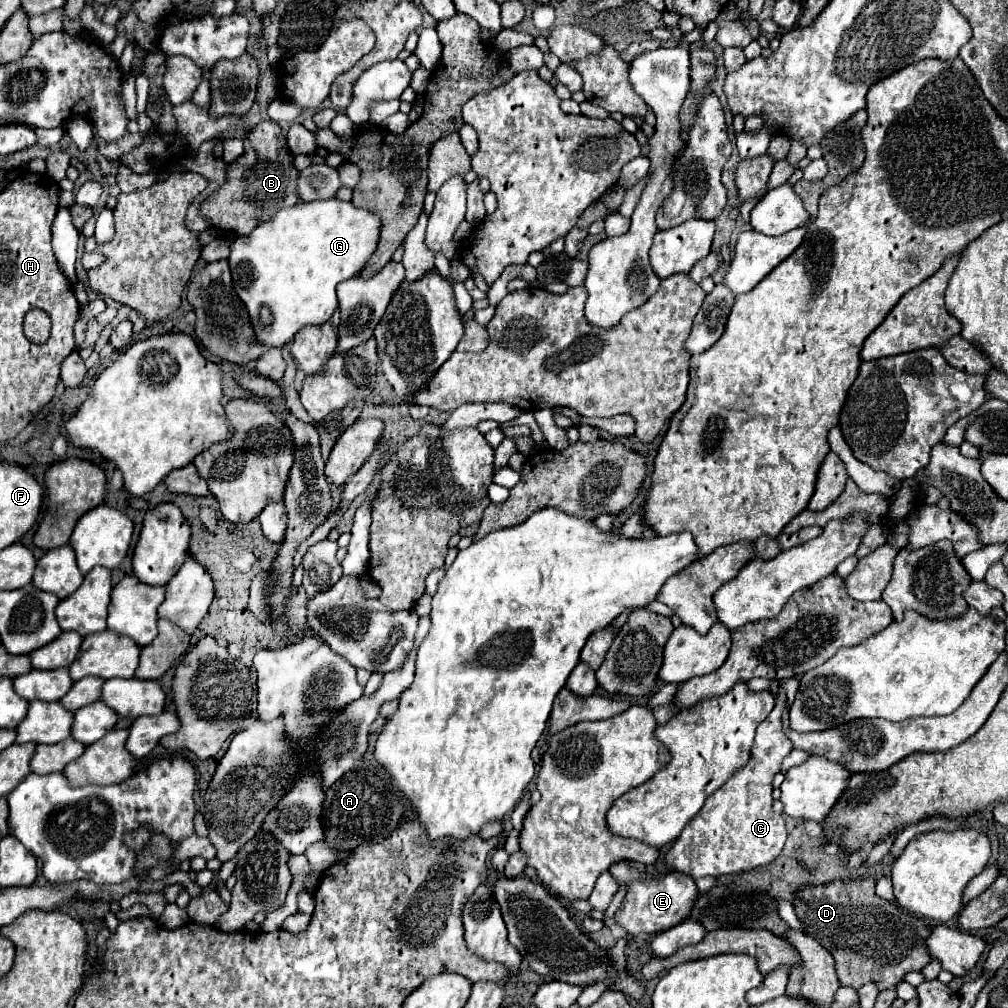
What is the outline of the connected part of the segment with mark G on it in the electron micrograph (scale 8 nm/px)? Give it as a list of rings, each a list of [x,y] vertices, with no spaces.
[[[316,200],[300,202],[296,206],[280,210],[270,222],[260,224],[252,234],[236,238],[230,246],[230,268],[234,290],[248,308],[258,342],[264,346],[284,346],[294,340],[296,332],[304,326],[322,326],[332,318],[338,308],[336,286],[348,278],[358,276],[370,254],[374,254],[380,238],[380,226],[376,214],[364,208],[356,208],[352,202],[342,200]]]

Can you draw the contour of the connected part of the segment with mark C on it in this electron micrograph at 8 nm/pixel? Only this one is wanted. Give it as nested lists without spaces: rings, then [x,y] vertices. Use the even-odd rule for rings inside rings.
[[[780,684],[776,706],[768,718],[756,728],[756,740],[750,760],[742,770],[728,778],[722,790],[716,790],[706,798],[694,822],[686,824],[686,830],[676,838],[672,848],[664,856],[664,864],[674,870],[692,876],[694,880],[704,876],[726,876],[754,870],[770,864],[786,842],[784,818],[772,810],[772,778],[780,772],[782,760],[792,752],[792,742],[782,730],[782,710],[786,706],[786,692]]]

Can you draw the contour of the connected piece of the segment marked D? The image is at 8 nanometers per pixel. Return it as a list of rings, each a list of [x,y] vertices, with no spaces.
[[[876,876],[844,878],[820,886],[804,886],[794,894],[794,910],[808,936],[816,938],[836,960],[836,974],[840,986],[858,988],[868,982],[886,990],[898,984],[906,972],[922,970],[930,960],[926,950],[926,936],[932,924],[902,910],[898,904],[882,900],[876,892]]]

